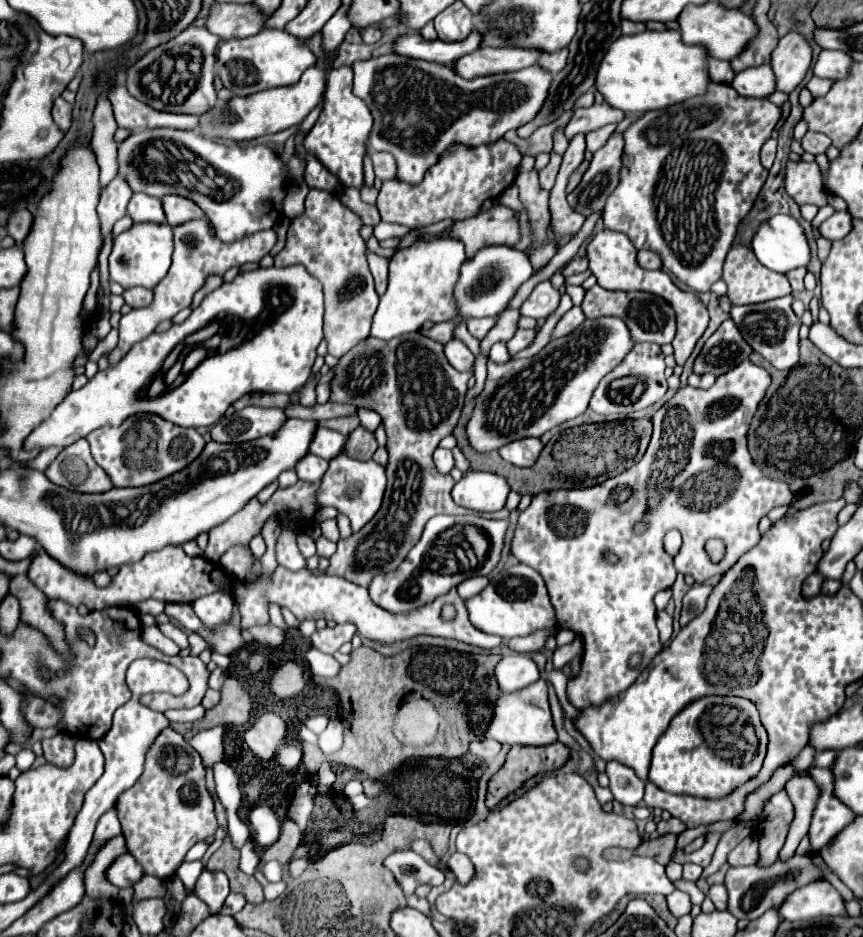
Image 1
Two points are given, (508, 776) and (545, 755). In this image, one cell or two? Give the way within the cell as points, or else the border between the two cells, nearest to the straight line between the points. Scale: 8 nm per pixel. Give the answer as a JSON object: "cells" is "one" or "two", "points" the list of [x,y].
{"cells":"one","points":[[524,755]]}

